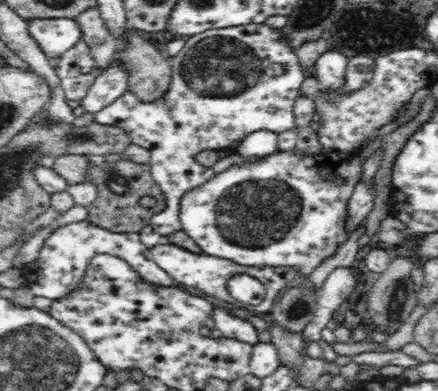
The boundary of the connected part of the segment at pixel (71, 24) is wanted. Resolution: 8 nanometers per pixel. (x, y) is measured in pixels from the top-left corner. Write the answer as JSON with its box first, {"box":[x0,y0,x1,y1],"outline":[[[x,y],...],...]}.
{"box":[27,17,82,61],"outline":[[[66,17],[31,19],[27,26],[31,38],[52,61],[74,47],[82,37],[78,22]]]}

